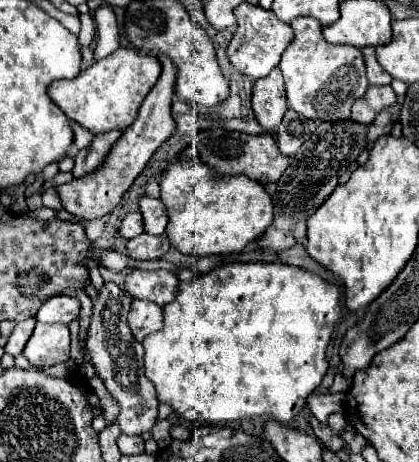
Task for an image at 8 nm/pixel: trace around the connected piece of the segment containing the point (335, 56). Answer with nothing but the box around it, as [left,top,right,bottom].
[280,17,368,121]

